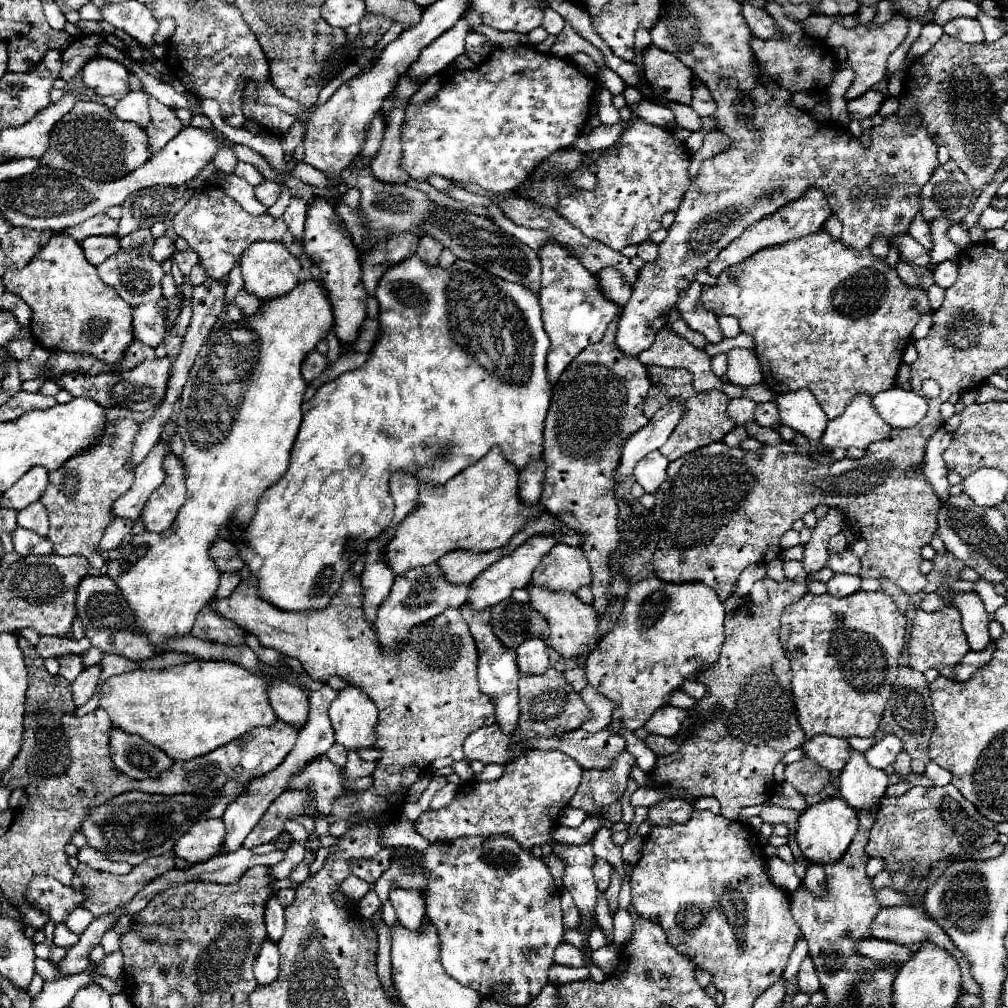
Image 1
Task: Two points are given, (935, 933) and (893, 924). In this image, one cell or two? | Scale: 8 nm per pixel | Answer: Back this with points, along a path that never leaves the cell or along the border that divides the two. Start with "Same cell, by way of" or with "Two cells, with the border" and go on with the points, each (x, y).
Same cell, by way of (904, 922)

